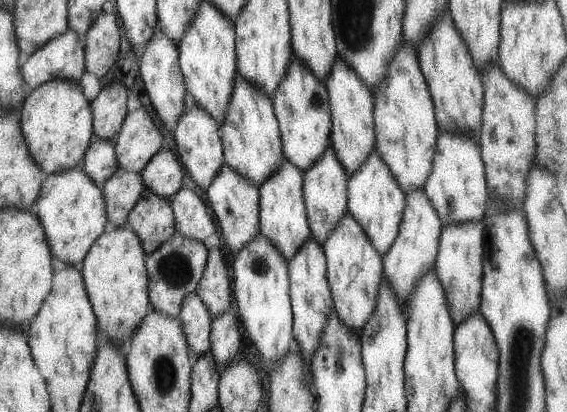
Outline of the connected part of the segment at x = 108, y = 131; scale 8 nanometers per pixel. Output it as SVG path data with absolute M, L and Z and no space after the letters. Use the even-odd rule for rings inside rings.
M120 83L103 87L91 102L92 129L96 138L114 141L126 117L126 92Z

